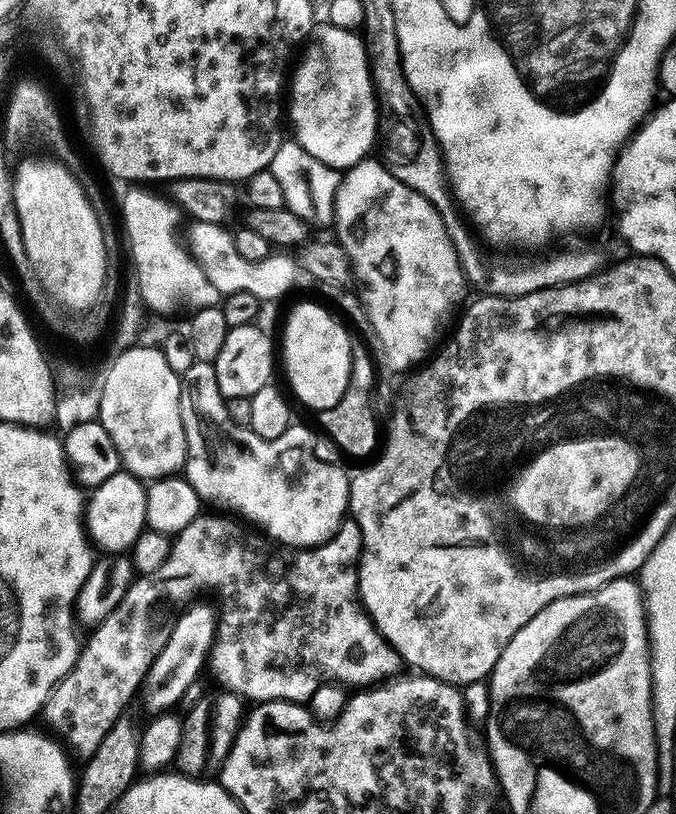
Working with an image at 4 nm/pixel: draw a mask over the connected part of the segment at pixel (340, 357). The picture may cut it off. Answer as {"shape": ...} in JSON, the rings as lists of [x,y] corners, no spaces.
{"shape":[[[296,304],[288,312],[288,321],[284,324],[284,372],[288,375],[288,384],[292,392],[308,408],[313,408],[313,413],[319,414],[342,394],[346,394],[346,386],[350,382],[352,369],[352,342],[353,337],[323,308],[320,304]]]}

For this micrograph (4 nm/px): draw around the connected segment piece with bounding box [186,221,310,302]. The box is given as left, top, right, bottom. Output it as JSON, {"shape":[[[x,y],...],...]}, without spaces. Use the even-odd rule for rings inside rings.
{"shape":[[[193,221],[191,225],[188,230],[188,240],[186,236],[186,246],[199,262],[200,269],[222,296],[238,290],[250,290],[261,302],[268,302],[306,282],[309,283],[308,273],[295,257],[290,258],[278,252],[267,256],[262,262],[248,262],[236,251],[232,232],[227,227],[201,221]]]}

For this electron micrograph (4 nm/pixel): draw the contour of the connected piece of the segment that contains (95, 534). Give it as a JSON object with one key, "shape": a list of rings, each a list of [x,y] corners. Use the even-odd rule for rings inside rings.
{"shape":[[[127,470],[115,472],[110,478],[106,478],[106,482],[91,489],[86,500],[83,518],[89,541],[97,549],[100,547],[99,551],[104,554],[127,553],[132,543],[140,537],[140,533],[145,531],[147,497],[141,477],[133,476]]]}

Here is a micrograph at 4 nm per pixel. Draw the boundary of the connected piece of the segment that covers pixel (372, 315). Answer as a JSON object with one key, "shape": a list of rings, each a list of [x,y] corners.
{"shape":[[[372,159],[358,161],[347,169],[348,173],[345,171],[341,175],[332,215],[334,229],[336,228],[334,239],[347,254],[353,277],[357,281],[360,279],[360,284],[364,287],[359,289],[358,295],[368,312],[370,332],[380,339],[385,362],[394,371],[407,373],[423,365],[433,355],[437,347],[436,336],[443,334],[448,323],[453,323],[458,309],[465,303],[466,277],[456,248],[452,245],[436,207],[410,186],[398,182],[398,178],[390,174],[383,162]]]}

